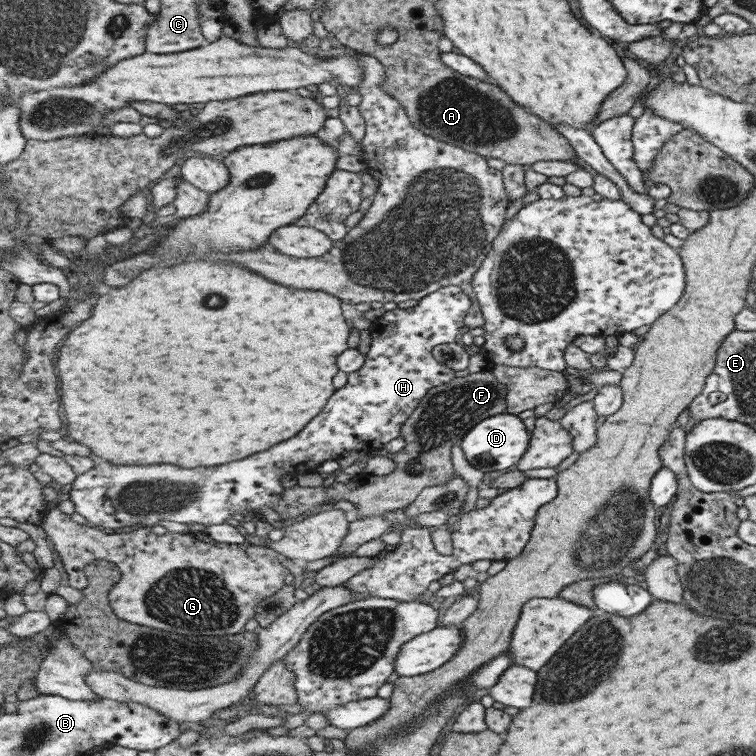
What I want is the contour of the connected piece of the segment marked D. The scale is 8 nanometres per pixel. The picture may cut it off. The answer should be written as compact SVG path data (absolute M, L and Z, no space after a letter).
M499 413L482 420L472 428L460 444L466 460L475 468L484 472L507 470L521 462L523 455L530 447L532 434L527 432L523 419L511 413Z

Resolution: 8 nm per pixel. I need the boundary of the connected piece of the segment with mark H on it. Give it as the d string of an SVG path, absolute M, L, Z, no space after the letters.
M459 285L440 288L422 298L417 306L411 309L393 309L382 317L373 320L370 326L372 347L366 354L365 364L354 373L348 375L345 386L337 389L327 408L299 432L297 438L287 440L285 444L277 444L269 452L259 452L239 462L215 466L215 468L179 468L173 464L155 464L155 466L121 466L111 462L98 461L95 468L85 474L78 475L72 483L70 500L75 503L77 513L99 528L121 528L123 526L151 527L159 525L161 520L173 521L184 525L200 524L205 527L225 524L229 518L239 519L251 511L258 521L259 509L266 506L275 510L287 490L281 480L289 474L291 477L301 476L305 472L315 471L319 464L327 460L337 460L348 450L371 452L383 448L387 442L402 436L402 428L406 420L414 414L416 408L426 398L428 392L435 387L448 388L451 380L460 374L453 368L438 361L434 357L434 348L440 344L460 342L459 330L465 326L465 316L471 308L471 298Z

